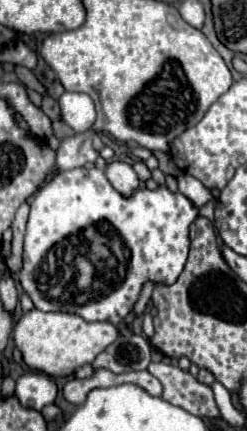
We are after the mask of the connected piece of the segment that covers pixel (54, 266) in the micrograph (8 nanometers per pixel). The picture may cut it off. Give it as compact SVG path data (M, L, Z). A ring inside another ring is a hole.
M73 168L57 174L35 194L25 232L23 268L19 282L29 294L37 310L43 312L69 312L77 314L87 322L111 322L119 324L137 302L141 288L147 282L171 286L187 264L187 232L191 222L199 216L193 202L181 192L171 192L165 184L155 190L139 188L131 196L119 194L105 172L99 168ZM97 242L105 242L105 260L97 248Z

